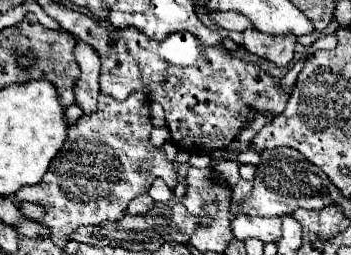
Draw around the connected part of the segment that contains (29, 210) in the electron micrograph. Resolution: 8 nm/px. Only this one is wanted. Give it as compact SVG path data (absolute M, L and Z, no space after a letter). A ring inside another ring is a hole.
M19 203L19 211L27 217L27 219L31 219L31 221L43 221L43 217L45 217L45 207L43 205L39 205L39 203Z

